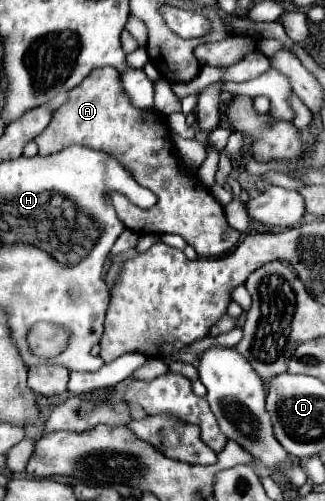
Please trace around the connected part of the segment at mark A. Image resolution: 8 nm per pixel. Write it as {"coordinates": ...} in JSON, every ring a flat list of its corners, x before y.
{"coordinates":[[113,67,95,69,79,87,73,87,67,101,55,111,43,135,35,137,35,143,39,145,39,155,53,155,71,145,85,145,113,155,141,187,147,187,157,195,157,203,147,211,133,205,121,193,109,195,119,221,139,235,177,233,193,245,201,257,219,257,233,251,239,243,241,233,225,221,223,205,211,195,209,189,201,185,197,175,187,177,181,171,181,159,171,141,167,121,155,109,133,107,123,91,119,71]]}

